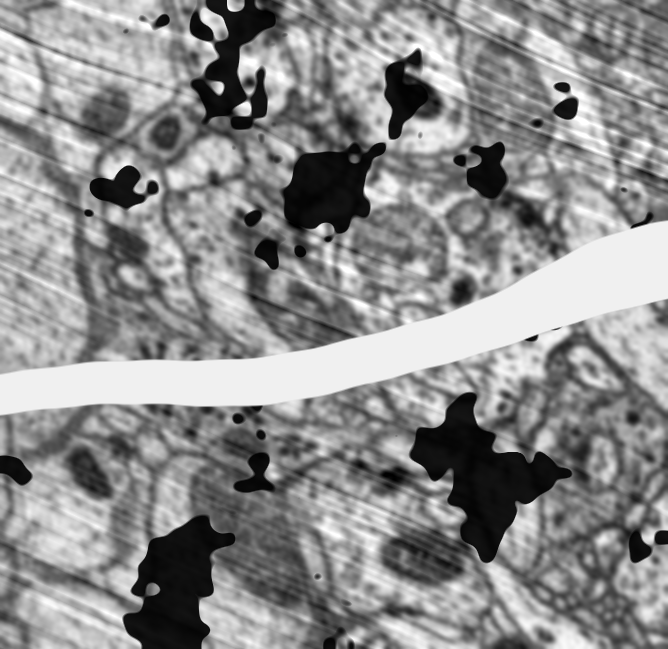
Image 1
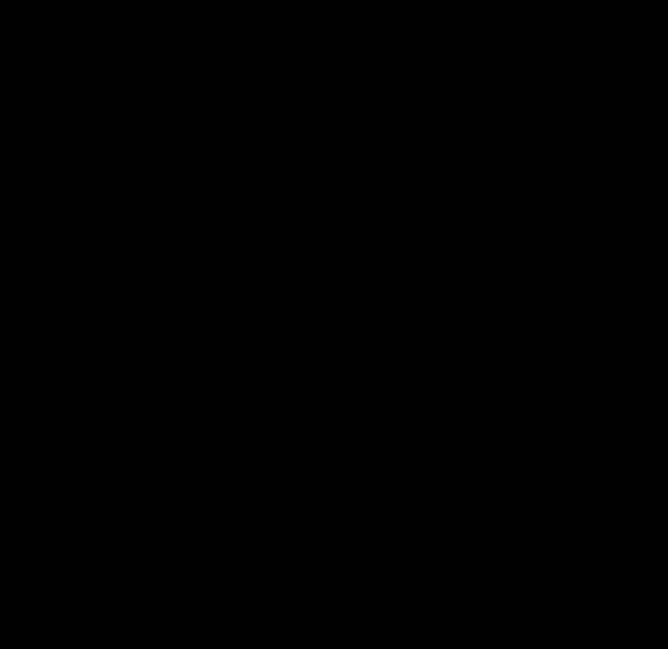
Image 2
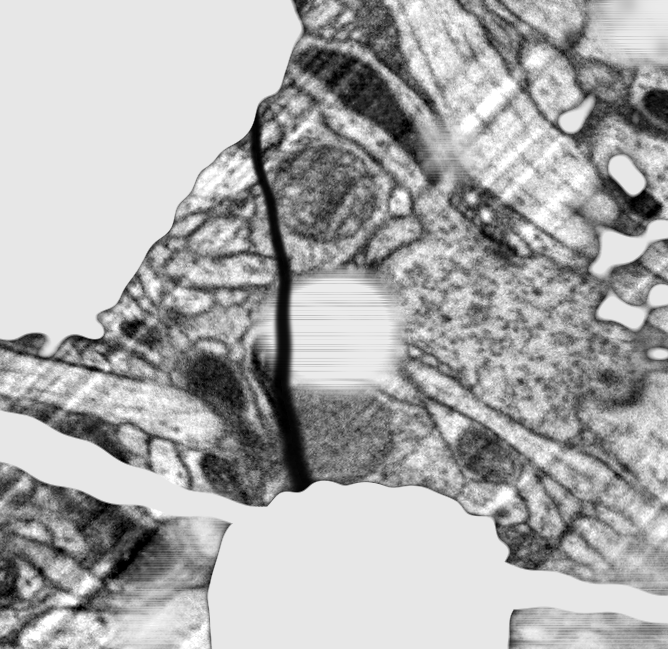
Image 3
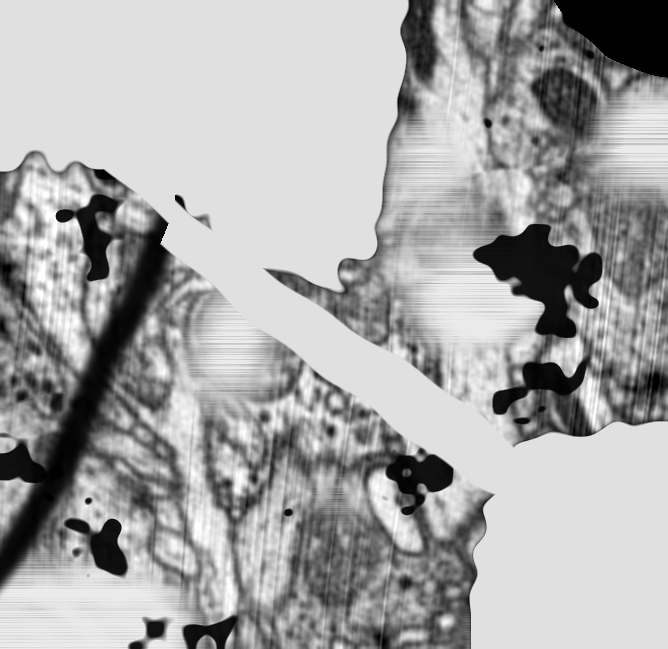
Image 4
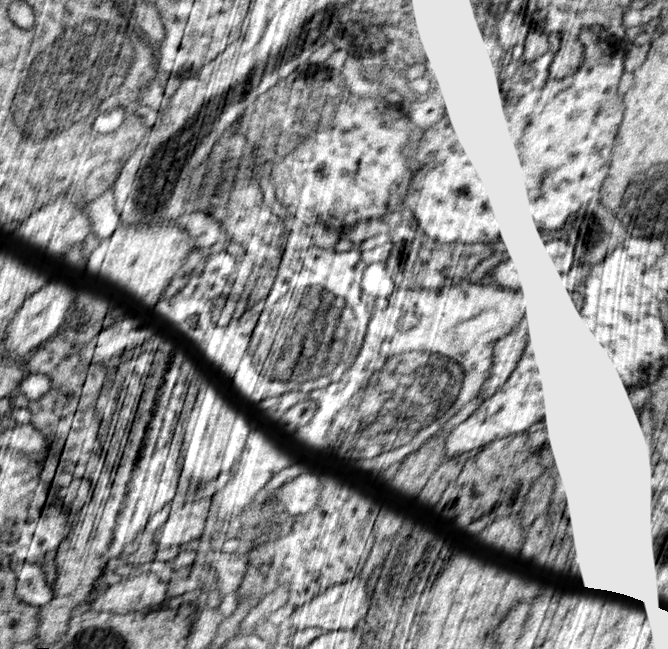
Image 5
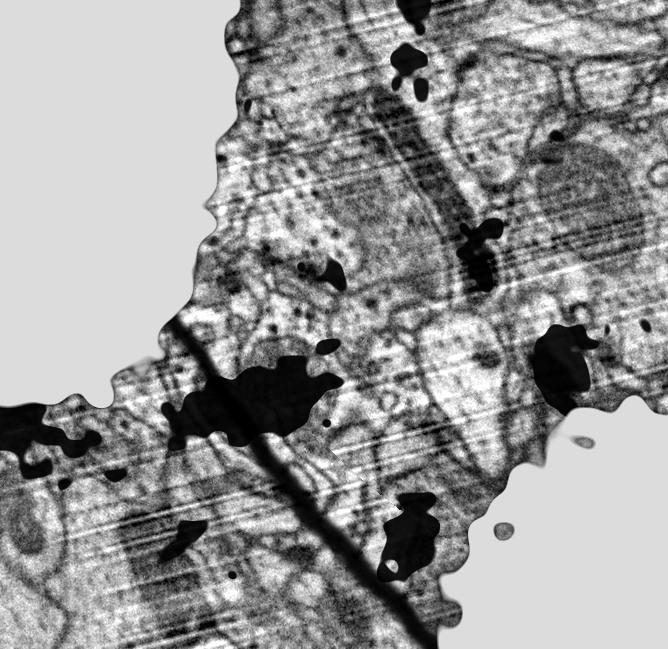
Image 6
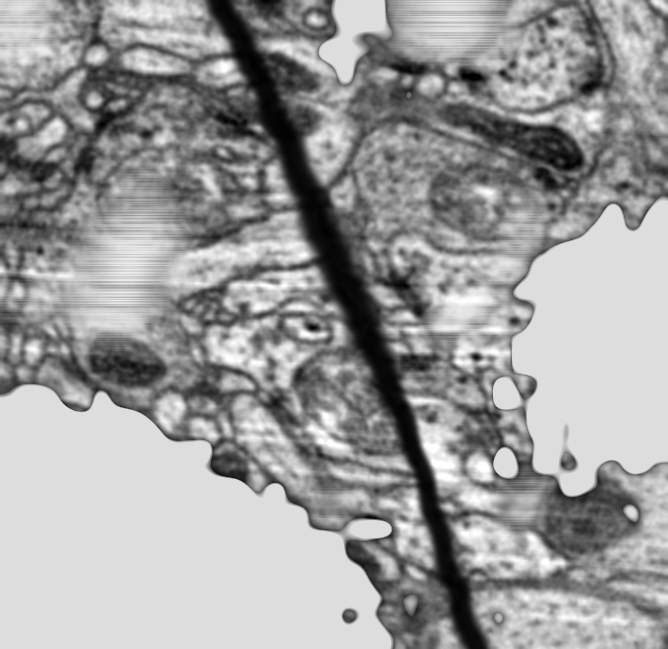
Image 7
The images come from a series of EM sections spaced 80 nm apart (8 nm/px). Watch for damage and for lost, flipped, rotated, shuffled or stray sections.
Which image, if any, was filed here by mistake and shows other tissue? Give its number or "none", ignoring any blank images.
3

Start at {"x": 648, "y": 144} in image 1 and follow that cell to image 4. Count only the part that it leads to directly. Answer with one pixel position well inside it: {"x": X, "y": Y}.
{"x": 526, "y": 349}

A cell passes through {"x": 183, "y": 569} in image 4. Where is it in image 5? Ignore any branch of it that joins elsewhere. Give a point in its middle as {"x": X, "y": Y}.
{"x": 301, "y": 492}

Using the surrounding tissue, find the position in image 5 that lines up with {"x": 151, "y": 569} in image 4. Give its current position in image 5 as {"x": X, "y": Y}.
{"x": 291, "y": 523}

